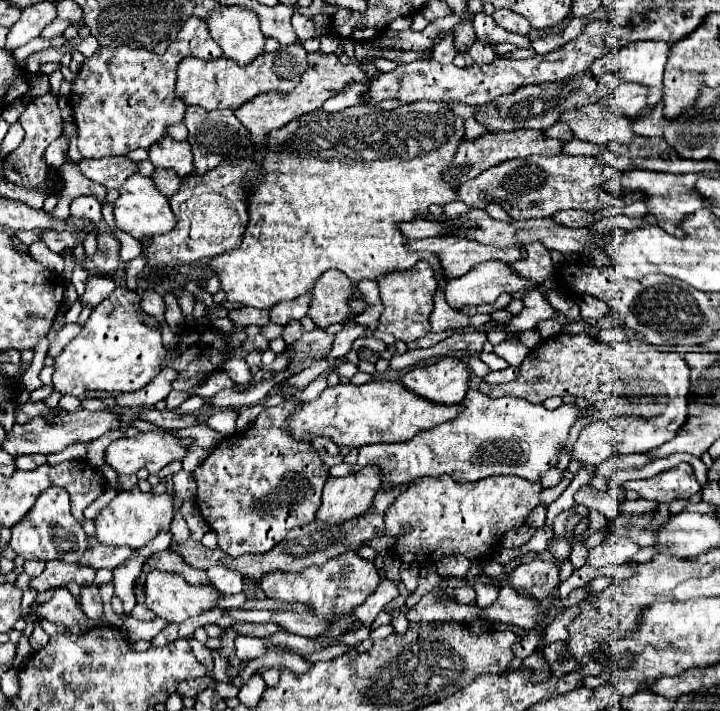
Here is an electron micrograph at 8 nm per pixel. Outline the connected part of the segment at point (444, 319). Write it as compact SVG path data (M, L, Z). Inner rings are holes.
M436 274L438 280L438 292L434 296L434 312L430 314L430 324L432 324L432 332L442 332L448 328L464 328L464 326L473 325L478 327L491 321L488 314L476 314L467 316L464 314L456 314L456 310L448 310L448 306L444 306L444 298L440 298L440 286L444 286L444 278L440 278L440 274Z

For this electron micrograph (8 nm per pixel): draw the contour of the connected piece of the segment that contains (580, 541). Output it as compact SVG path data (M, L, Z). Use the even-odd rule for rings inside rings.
M572 534L572 552L570 552L570 562L574 568L582 568L588 558L588 548L584 546L584 536L582 534Z

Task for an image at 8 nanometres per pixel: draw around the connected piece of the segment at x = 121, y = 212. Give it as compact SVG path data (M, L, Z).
M132 174L126 178L126 182L120 186L120 198L114 202L114 220L116 228L130 234L132 238L140 240L144 236L154 236L154 234L166 234L172 230L176 218L168 206L168 198L164 198L152 178L146 178L142 174Z

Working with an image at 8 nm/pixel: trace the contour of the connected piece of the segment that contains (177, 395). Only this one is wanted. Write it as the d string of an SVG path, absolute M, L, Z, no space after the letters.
M172 390L172 394L166 398L166 408L168 410L176 410L184 400L188 400L190 398L190 394L188 392L176 392L176 390Z

